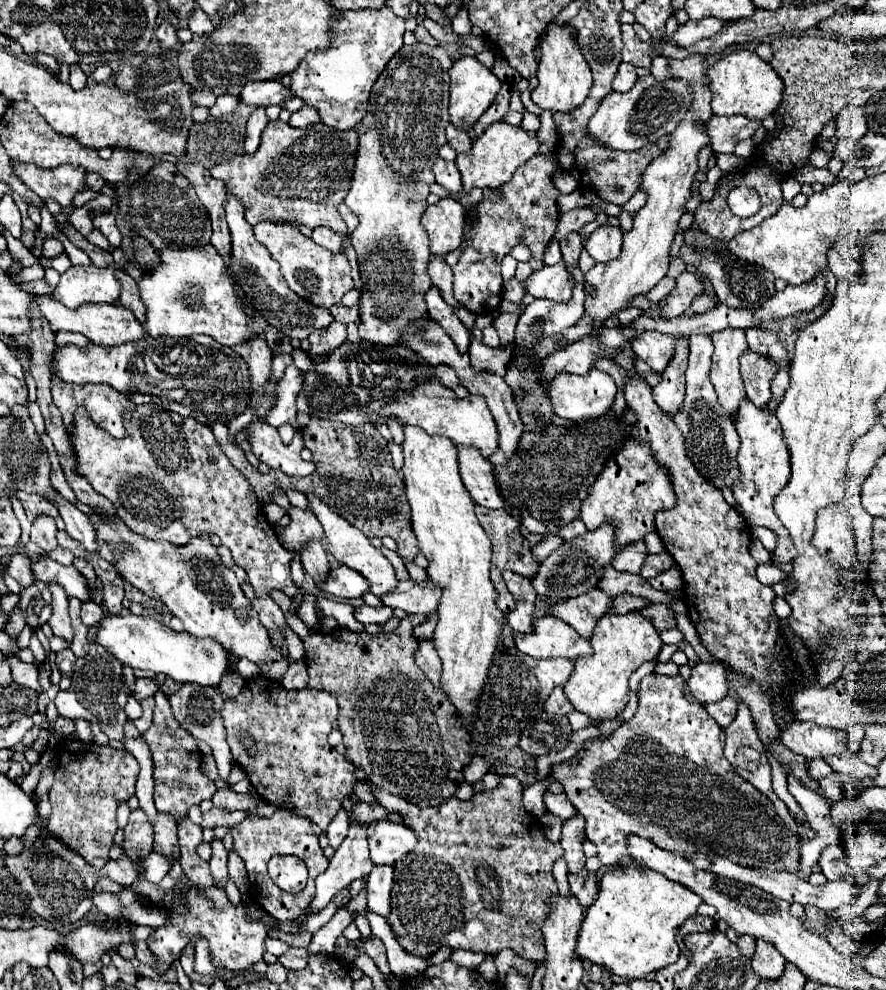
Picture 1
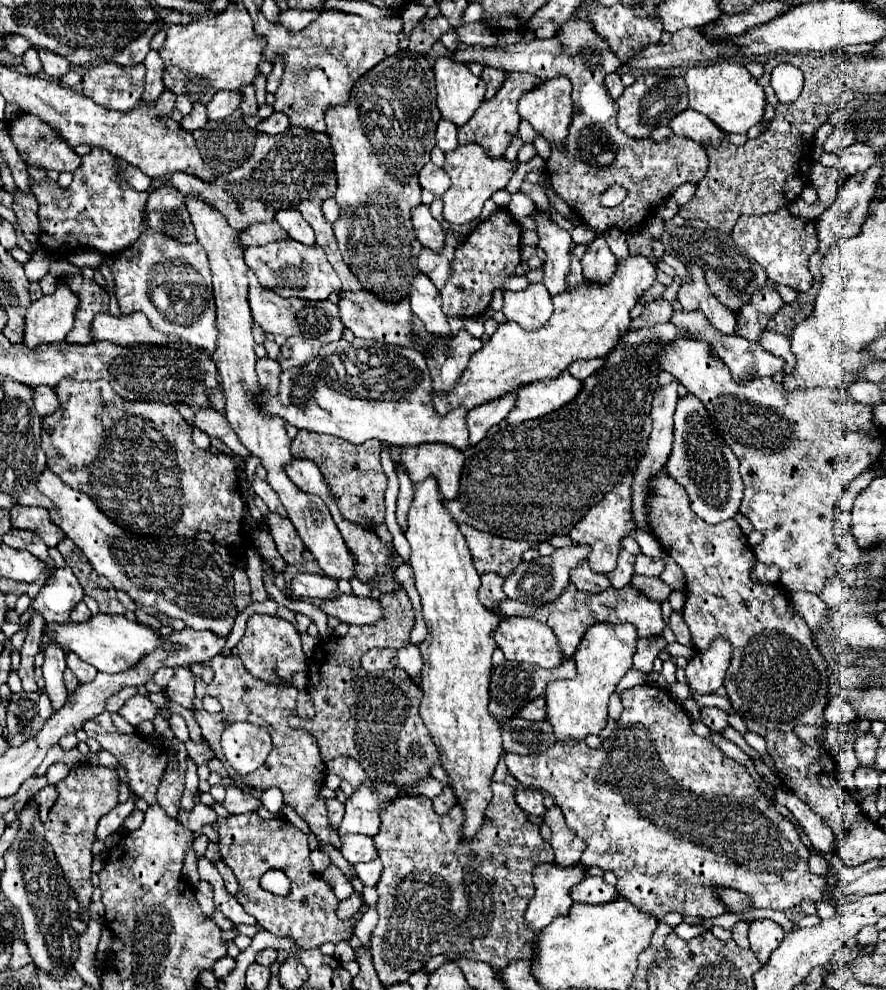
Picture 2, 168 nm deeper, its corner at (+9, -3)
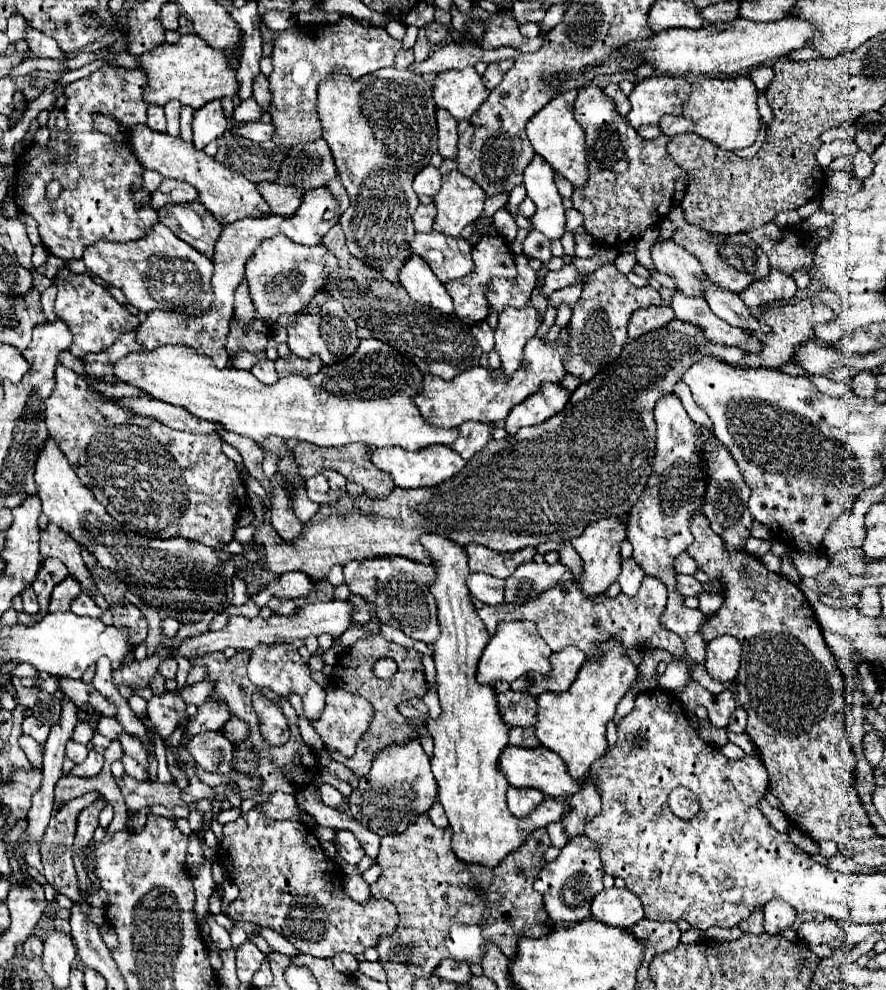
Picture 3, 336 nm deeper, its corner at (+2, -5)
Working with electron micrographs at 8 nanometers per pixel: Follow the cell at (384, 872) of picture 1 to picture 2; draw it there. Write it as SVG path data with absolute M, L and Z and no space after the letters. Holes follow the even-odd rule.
M376 857L376 859L368 861L368 863L356 863L354 869L356 869L356 875L360 877L362 883L366 883L366 885L370 885L370 887L376 887L376 883L378 883L378 879L380 879L382 863L380 863L380 859Z

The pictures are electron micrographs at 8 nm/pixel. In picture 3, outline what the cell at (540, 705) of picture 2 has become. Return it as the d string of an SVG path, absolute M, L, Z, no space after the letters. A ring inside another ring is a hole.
M507 691L497 695L499 711L509 725L531 727L537 723L537 701L533 697L523 697L523 693Z

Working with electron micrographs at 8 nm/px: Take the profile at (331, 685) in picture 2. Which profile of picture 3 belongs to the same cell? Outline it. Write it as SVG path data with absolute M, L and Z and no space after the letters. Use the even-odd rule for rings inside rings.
M371 635L365 639L359 639L353 647L345 649L343 653L337 655L337 663L333 665L333 675L329 679L329 683L333 687L339 687L343 691L349 691L351 695L359 695L363 699L367 699L373 707L373 721L371 727L363 733L363 737L357 743L357 753L353 757L345 757L335 749L327 749L327 753L331 753L331 757L339 763L343 763L345 767L351 767L355 773L365 775L371 769L371 763L375 759L375 755L379 751L383 751L385 747L391 745L403 745L409 743L413 739L421 739L419 731L415 725L425 727L425 721L421 719L407 719L399 713L399 705L401 703L409 703L413 697L423 697L425 695L425 675L423 675L423 663L421 663L421 653L407 649L403 645L397 645L393 641L383 639L381 635ZM381 657L391 657L397 663L397 673L391 679L377 679L373 675L371 665L381 659Z

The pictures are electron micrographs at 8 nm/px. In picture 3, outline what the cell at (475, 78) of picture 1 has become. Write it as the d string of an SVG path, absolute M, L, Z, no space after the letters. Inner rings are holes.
M473 67L443 71L433 81L433 97L439 109L449 111L457 121L469 119L487 99L489 91Z

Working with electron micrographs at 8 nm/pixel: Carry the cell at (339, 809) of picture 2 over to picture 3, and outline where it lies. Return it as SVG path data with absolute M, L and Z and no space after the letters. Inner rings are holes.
M323 783L319 789L321 789L321 799L323 799L323 803L325 803L327 807L331 807L331 809L341 809L341 811L343 811L343 807L345 807L345 797L343 797L337 789L333 789L333 787L327 785L327 783Z

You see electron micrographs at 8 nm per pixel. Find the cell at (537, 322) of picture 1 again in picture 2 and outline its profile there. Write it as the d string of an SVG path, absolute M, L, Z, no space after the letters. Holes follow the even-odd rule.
M536 205L532 213L536 221L536 233L538 233L538 247L544 249L546 261L544 261L544 285L552 295L564 293L566 287L566 275L570 269L570 233L554 225L546 213Z

